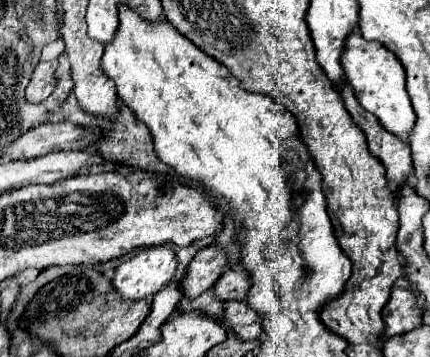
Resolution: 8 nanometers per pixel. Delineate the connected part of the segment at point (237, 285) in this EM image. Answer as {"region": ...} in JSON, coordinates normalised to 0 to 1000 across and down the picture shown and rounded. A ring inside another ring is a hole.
{"region":[[[533,751],[514,773],[514,784],[505,784],[505,796],[495,801],[500,829],[509,840],[519,840],[519,846],[533,846],[533,840],[570,840],[579,807],[584,807],[579,768],[574,762],[542,756],[542,751]]]}

